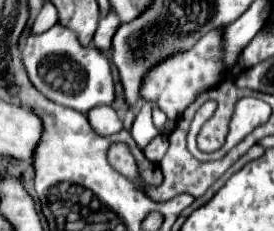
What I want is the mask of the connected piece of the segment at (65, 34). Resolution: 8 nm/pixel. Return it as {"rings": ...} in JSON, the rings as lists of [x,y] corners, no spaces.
{"rings":[[[59,22],[43,34],[31,34],[21,48],[23,66],[31,84],[55,104],[87,114],[91,108],[115,102],[115,84],[111,64],[95,46],[81,46],[75,34]]]}

